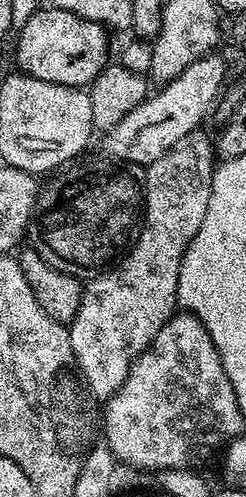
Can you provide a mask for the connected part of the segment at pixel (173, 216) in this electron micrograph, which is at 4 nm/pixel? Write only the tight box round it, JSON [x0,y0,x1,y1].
[69,129,217,401]

